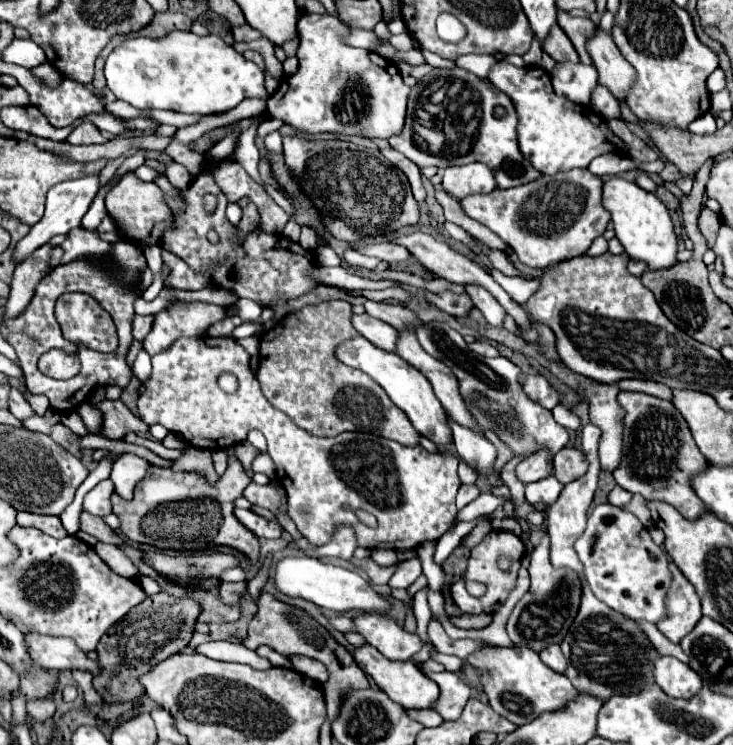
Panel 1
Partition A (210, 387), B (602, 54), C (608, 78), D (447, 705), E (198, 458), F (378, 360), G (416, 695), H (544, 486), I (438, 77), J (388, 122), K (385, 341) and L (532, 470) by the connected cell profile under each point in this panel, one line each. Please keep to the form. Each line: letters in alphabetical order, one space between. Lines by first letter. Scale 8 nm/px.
A
B C
D
E
F
G
H
I
J
K
L

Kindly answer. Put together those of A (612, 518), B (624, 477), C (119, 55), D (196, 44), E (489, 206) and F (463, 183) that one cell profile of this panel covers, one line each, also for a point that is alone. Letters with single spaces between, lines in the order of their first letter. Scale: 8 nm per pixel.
A
B
C D
E
F

